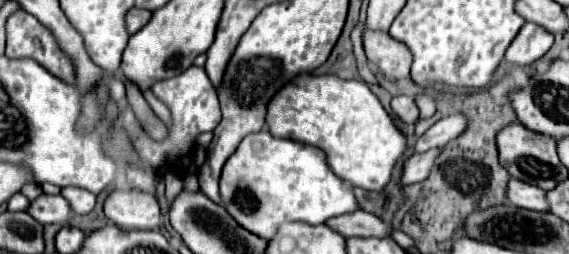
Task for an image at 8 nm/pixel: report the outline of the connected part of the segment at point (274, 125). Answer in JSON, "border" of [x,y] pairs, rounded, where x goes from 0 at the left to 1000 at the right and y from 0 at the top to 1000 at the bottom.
{"border":[[[591,295],[517,303],[475,398],[467,492],[482,539],[517,547],[566,587],[580,618],[580,657],[608,720],[675,752],[685,720],[696,634],[717,594],[717,539],[696,500],[668,390],[636,319],[605,319]]]}

